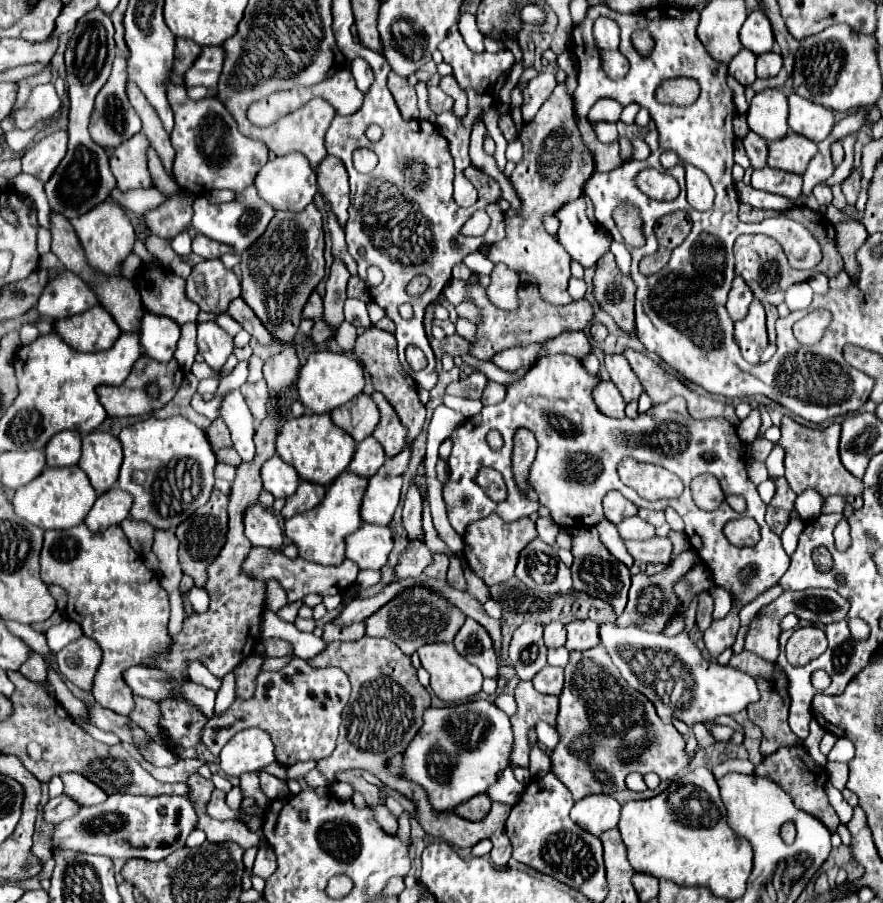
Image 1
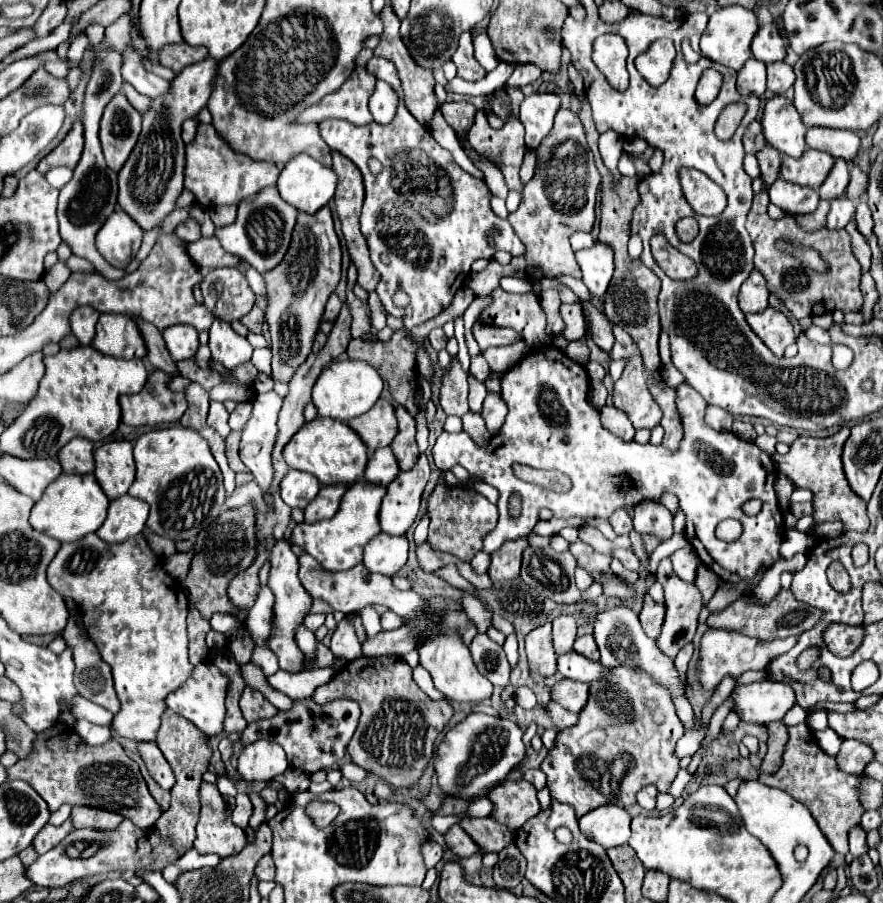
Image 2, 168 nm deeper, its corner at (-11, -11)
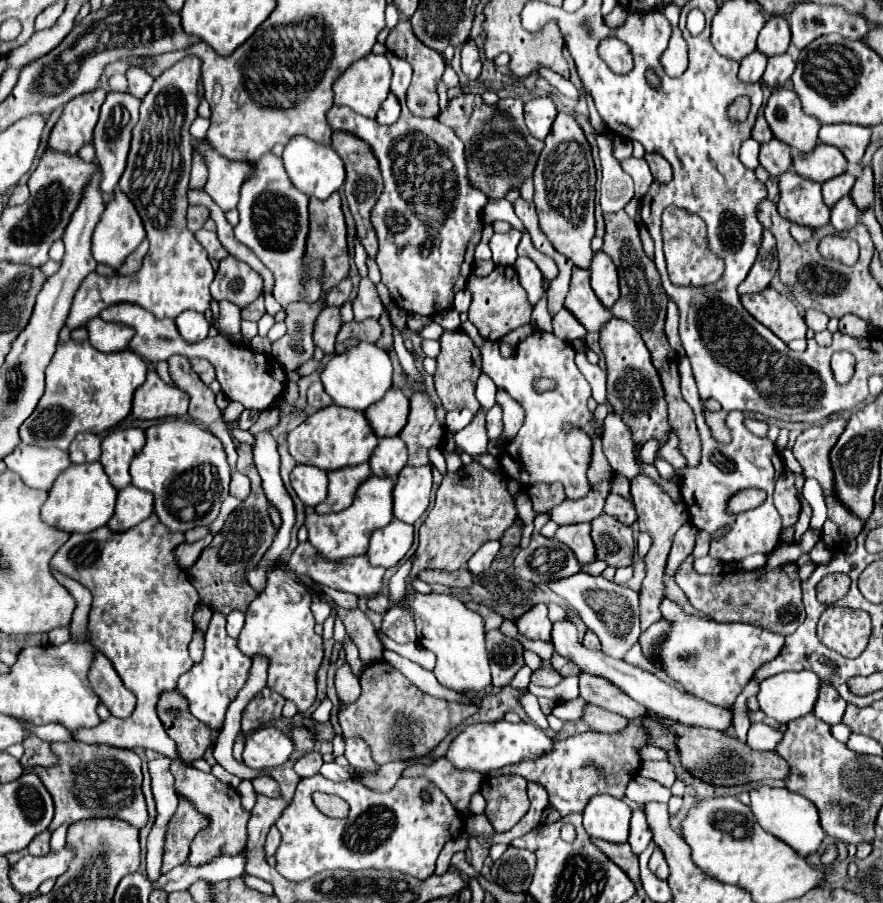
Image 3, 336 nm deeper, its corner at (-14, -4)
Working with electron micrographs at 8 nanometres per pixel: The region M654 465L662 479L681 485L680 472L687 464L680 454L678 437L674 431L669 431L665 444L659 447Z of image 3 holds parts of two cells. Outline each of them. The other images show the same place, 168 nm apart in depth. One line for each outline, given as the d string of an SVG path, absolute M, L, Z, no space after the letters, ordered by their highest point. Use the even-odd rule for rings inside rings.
M669 431L669 436L665 444L659 447L658 455L667 460L674 468L674 476L672 482L681 485L680 472L687 467L684 456L680 454L678 437L674 431Z
M657 455L657 459L654 461L654 465L662 479L672 482L674 468L672 468L672 465L667 462L666 459Z

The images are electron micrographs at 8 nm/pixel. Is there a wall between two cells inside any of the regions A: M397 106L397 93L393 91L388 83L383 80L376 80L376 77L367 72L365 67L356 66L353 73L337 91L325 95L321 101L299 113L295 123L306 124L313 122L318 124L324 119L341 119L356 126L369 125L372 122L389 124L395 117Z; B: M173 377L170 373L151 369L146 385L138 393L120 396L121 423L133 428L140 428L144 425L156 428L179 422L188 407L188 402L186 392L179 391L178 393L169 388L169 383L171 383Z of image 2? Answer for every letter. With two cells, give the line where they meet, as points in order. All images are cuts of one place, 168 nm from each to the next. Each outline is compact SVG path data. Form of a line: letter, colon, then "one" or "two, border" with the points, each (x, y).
A: two, border (376, 80), (367, 102), (369, 112), (374, 121)
B: one

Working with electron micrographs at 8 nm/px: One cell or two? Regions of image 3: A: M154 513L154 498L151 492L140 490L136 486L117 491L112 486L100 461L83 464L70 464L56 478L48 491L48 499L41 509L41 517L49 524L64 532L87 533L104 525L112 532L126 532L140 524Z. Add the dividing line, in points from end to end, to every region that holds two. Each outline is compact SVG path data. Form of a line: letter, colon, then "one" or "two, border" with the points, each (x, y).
A: two, border (118, 491), (114, 511), (107, 524)

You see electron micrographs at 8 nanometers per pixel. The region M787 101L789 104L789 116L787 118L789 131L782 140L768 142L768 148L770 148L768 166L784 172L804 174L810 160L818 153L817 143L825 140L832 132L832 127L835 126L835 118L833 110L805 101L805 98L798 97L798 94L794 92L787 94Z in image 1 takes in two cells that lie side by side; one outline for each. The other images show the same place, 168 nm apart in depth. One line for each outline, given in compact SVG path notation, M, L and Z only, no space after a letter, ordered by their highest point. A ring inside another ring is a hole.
M794 92L787 94L787 101L789 131L801 134L815 143L829 136L835 126L833 110L805 101L805 98L798 97Z
M791 131L782 140L768 142L768 148L768 166L794 174L804 174L810 160L818 153L817 143Z

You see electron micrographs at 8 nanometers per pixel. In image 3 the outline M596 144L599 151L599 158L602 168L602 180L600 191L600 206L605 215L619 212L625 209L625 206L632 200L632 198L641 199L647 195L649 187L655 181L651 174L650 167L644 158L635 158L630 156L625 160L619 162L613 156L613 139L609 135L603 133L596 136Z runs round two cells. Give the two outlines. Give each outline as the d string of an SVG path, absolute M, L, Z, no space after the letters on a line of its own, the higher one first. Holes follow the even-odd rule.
M603 133L596 136L602 168L600 206L605 215L619 212L635 198L634 181L613 156L613 139Z
M630 156L620 162L620 166L624 169L624 172L629 174L634 181L635 185L635 197L641 199L647 195L649 187L655 181L651 174L650 167L644 158L635 158Z

